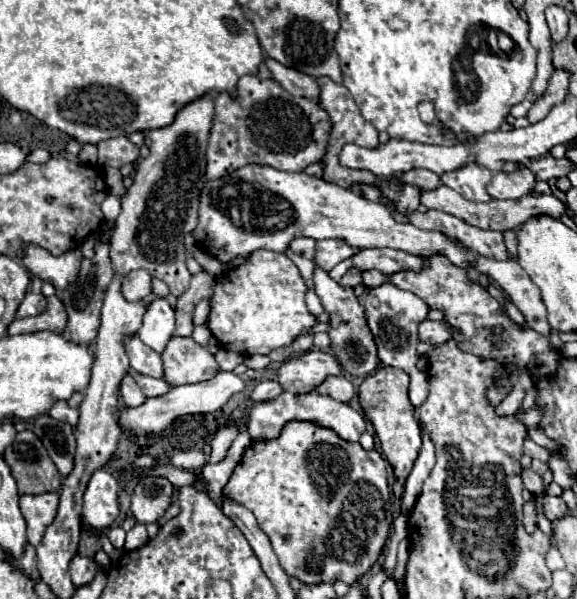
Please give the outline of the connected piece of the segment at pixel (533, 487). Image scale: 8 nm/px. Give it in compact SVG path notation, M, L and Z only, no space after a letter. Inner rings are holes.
M524 469L522 471L522 481L524 481L524 487L530 491L530 493L542 493L544 491L544 483L542 483L542 477L538 473L534 473L532 469Z

